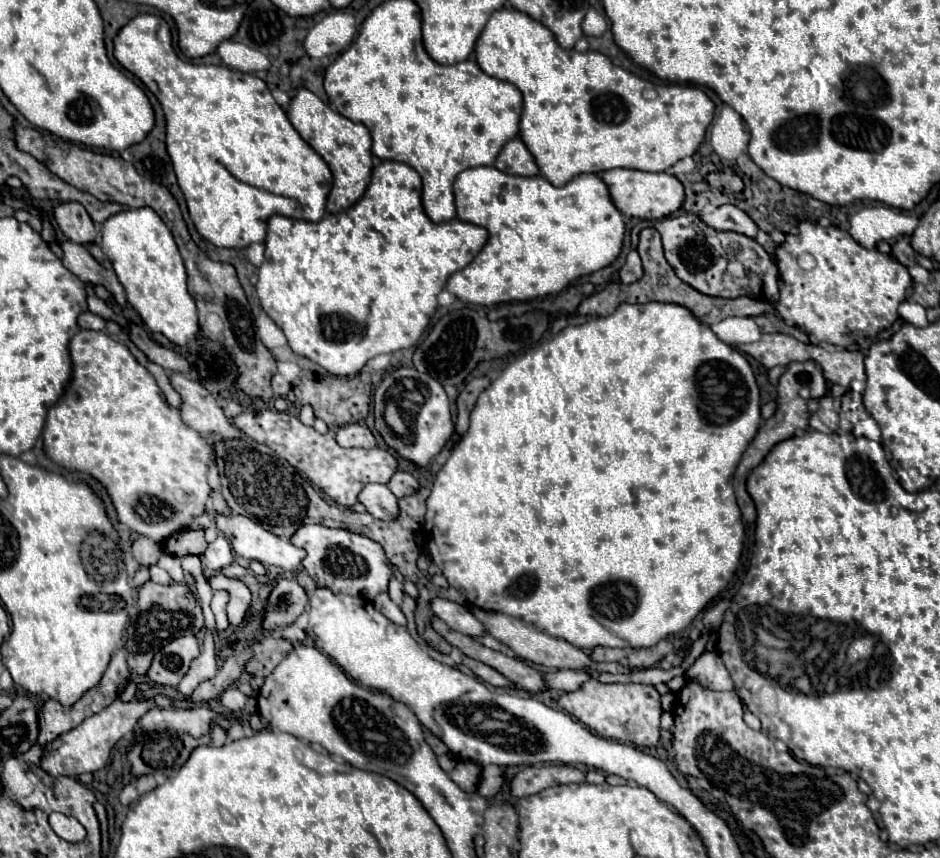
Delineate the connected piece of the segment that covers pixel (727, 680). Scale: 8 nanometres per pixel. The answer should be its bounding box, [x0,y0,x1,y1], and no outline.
[684,651,734,691]

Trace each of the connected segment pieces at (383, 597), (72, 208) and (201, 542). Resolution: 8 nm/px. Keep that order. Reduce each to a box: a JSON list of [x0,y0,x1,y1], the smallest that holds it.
[[374,593,406,625],[54,203,96,245],[162,531,206,555]]

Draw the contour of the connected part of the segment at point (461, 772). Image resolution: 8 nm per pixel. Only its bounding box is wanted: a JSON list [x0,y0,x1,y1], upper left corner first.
[450,761,480,793]

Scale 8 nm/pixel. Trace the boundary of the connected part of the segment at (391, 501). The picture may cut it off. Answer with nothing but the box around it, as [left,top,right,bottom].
[360,483,398,521]

